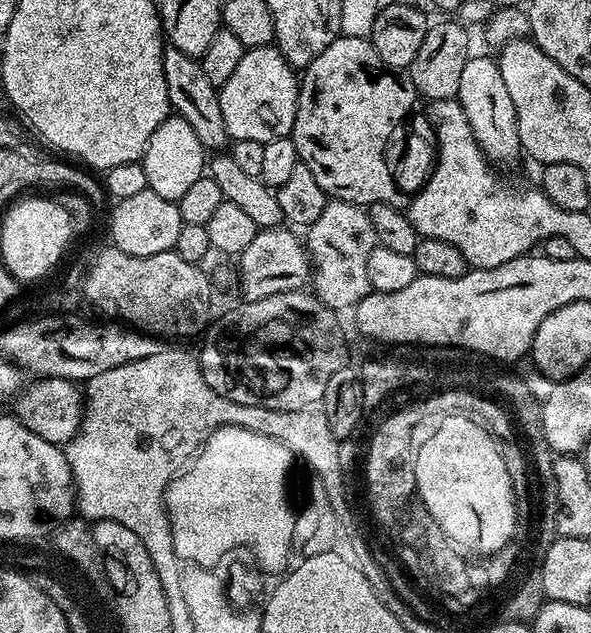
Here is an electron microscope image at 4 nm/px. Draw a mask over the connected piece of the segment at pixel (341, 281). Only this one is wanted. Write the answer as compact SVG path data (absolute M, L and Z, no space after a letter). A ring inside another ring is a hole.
M327 201L324 212L320 212L320 220L305 231L304 245L310 255L313 293L327 308L335 312L349 311L371 294L368 256L372 256L378 245L378 237L363 207L352 202Z

